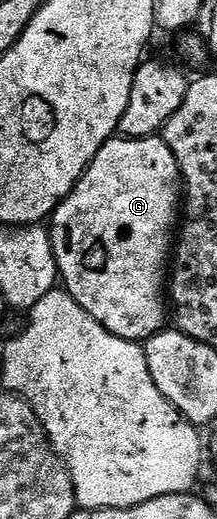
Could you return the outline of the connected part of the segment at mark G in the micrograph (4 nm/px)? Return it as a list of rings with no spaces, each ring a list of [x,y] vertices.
[[[114,137],[95,153],[75,189],[53,212],[51,236],[60,282],[64,290],[115,337],[141,343],[159,334],[166,326],[167,268],[175,247],[175,228],[182,203],[181,170],[164,138]]]

